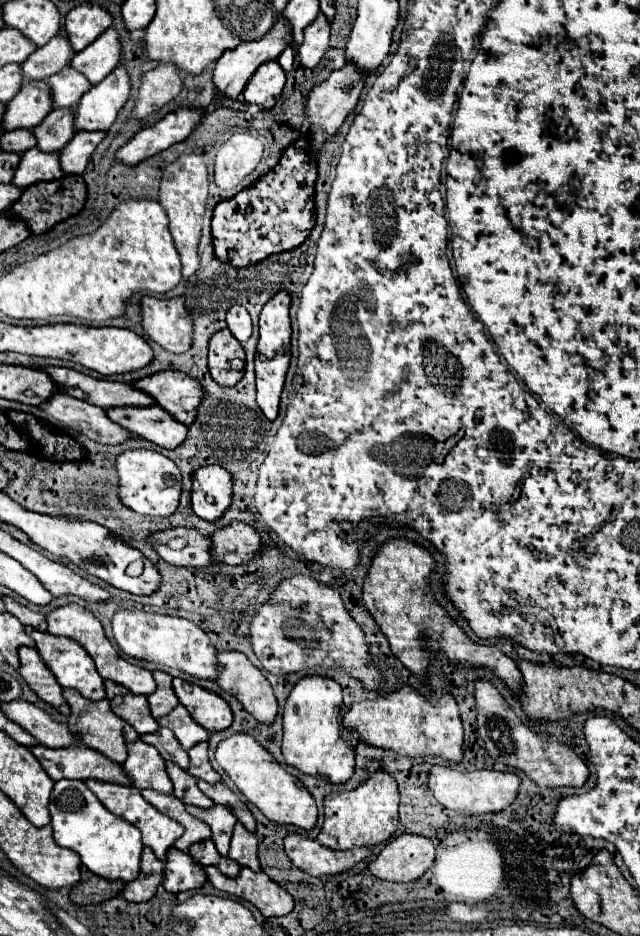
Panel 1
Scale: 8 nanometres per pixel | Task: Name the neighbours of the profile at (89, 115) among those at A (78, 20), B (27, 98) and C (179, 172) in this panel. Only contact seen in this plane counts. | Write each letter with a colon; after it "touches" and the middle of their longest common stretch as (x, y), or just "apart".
A: apart
B: apart
C: apart

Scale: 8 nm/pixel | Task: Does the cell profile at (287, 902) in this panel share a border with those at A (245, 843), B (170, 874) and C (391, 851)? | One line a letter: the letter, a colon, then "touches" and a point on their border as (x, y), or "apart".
A: touches (250, 868)
B: touches (205, 874)
C: apart

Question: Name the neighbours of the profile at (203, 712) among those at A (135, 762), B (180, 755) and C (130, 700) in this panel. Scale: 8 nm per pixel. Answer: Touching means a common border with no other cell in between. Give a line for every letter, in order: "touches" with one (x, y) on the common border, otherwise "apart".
A: apart
B: apart
C: apart

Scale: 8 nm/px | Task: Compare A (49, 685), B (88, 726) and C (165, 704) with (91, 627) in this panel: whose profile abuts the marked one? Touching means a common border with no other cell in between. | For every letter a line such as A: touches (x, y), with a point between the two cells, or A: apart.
A: apart
B: apart
C: touches (155, 684)

